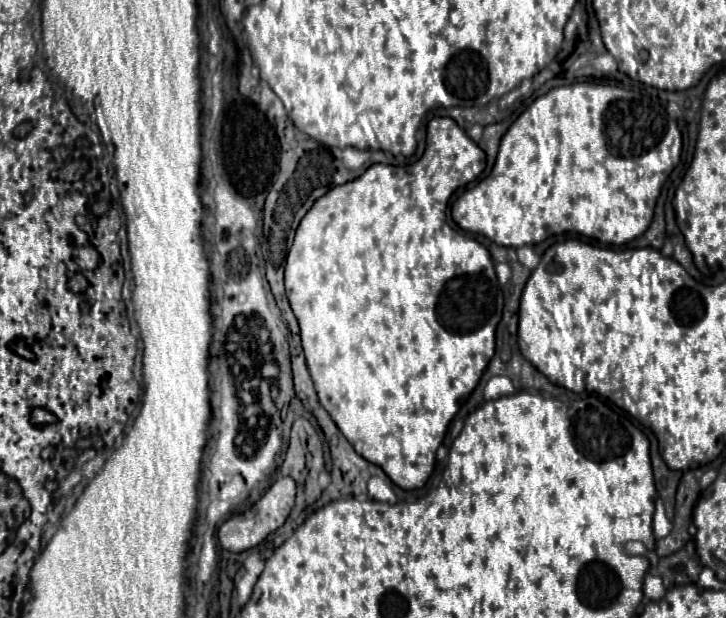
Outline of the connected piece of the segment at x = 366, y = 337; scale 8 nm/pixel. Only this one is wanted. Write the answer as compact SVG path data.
M433 117L427 125L427 147L419 161L407 167L373 163L361 177L329 189L323 197L319 197L313 203L313 207L301 219L293 245L287 253L285 291L301 327L303 353L307 357L307 367L315 383L319 401L327 409L335 425L341 429L341 433L347 437L347 441L355 447L355 451L367 461L383 467L391 481L401 489L419 489L426 484L435 468L437 449L445 437L453 415L457 413L461 401L465 401L479 383L495 351L495 327L501 319L503 309L503 293L497 283L495 265L491 261L489 251L481 243L451 229L445 223L445 209L453 191L461 185L475 181L483 169L483 149L479 149L479 145L471 141L467 133L461 127L457 127L457 123L451 117Z

